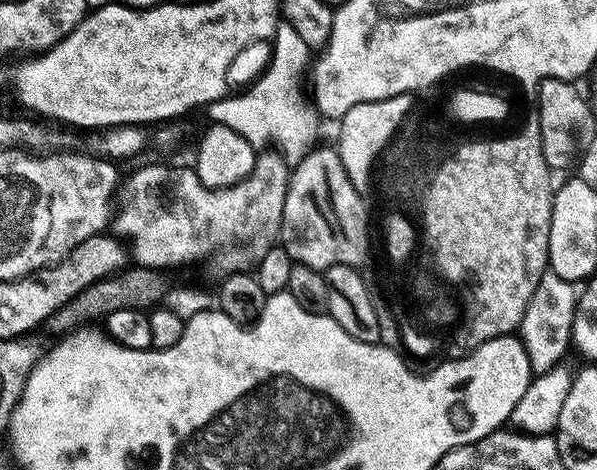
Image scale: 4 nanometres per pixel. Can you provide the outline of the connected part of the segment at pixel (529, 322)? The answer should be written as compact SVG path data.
M551 270L542 274L538 287L534 289L534 298L530 298L530 306L526 306L526 314L518 329L519 338L530 358L533 373L548 372L557 367L563 361L560 359L570 352L577 299L578 288L573 281L558 278L558 274Z

